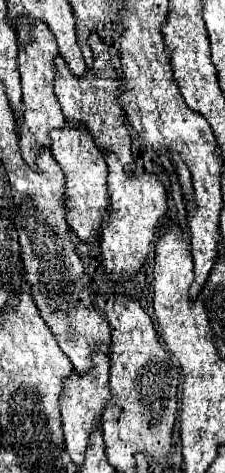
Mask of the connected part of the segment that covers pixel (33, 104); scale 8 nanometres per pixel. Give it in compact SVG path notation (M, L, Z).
M18 19L18 65L22 75L22 99L26 111L24 111L24 125L16 125L16 131L20 135L22 157L26 159L26 163L32 165L38 149L50 149L50 129L68 127L60 101L54 93L54 77L56 77L54 59L58 57L58 53L60 51L56 39L44 23L30 25L24 19Z

